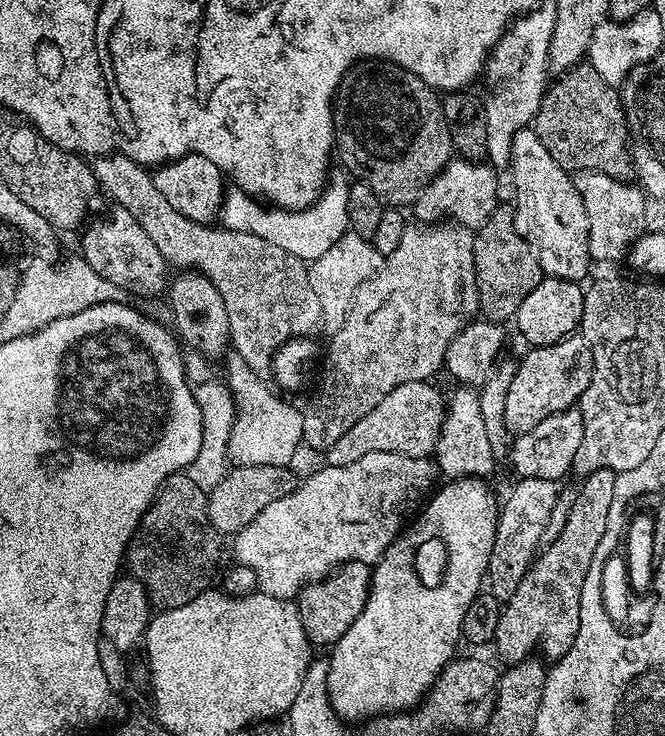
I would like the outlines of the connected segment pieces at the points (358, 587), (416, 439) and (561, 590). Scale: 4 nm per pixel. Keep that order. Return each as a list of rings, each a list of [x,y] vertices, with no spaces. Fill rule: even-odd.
[[[351,560],[341,564],[336,571],[322,580],[313,580],[306,585],[298,597],[298,607],[302,618],[302,630],[306,630],[309,641],[313,645],[331,646],[354,626],[354,618],[362,614],[366,606],[368,591],[372,585],[372,568],[369,565]]]
[[[427,380],[406,382],[394,386],[366,418],[354,422],[334,446],[326,449],[328,464],[334,466],[350,466],[350,462],[358,462],[358,458],[366,458],[366,454],[375,452],[397,452],[407,456],[428,456],[435,453],[439,440],[440,427],[443,424],[446,400],[435,388],[435,383]]]
[[[603,468],[602,470],[594,470],[589,476],[583,477],[582,483],[579,485],[576,493],[576,501],[574,506],[570,506],[570,514],[566,518],[566,526],[562,526],[562,534],[558,534],[558,538],[554,538],[552,544],[547,545],[533,560],[531,568],[522,578],[522,582],[518,582],[518,590],[514,590],[514,594],[503,605],[500,617],[498,618],[498,630],[494,630],[494,647],[496,652],[505,661],[505,665],[511,666],[529,659],[533,654],[539,653],[545,661],[555,662],[561,660],[564,655],[570,650],[570,646],[574,646],[574,638],[578,634],[578,626],[580,625],[580,603],[582,602],[582,582],[586,582],[586,570],[590,570],[590,558],[594,558],[594,550],[598,546],[599,540],[602,538],[602,534],[606,534],[606,518],[608,517],[608,511],[610,510],[610,502],[614,502],[614,486],[615,476],[609,470],[609,468]]]

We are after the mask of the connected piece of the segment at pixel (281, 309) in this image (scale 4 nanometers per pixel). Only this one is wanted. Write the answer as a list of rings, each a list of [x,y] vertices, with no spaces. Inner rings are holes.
[[[116,153],[105,154],[101,157],[95,157],[92,162],[93,172],[96,176],[97,185],[104,191],[108,190],[109,194],[116,200],[115,205],[119,208],[125,209],[140,226],[142,230],[146,231],[146,234],[153,239],[154,246],[158,247],[165,258],[165,260],[173,267],[182,270],[197,270],[201,271],[204,276],[209,277],[218,290],[218,294],[222,297],[222,302],[225,303],[226,316],[230,322],[230,344],[233,349],[242,354],[242,357],[246,358],[247,365],[250,366],[251,370],[264,374],[273,367],[273,360],[276,356],[276,352],[280,347],[283,346],[288,340],[293,340],[296,337],[311,337],[312,331],[321,327],[321,302],[318,301],[318,294],[315,293],[314,288],[309,282],[308,267],[307,263],[303,260],[298,259],[294,254],[287,253],[286,250],[282,249],[282,246],[277,246],[274,242],[269,242],[264,238],[255,237],[254,234],[243,233],[242,231],[230,231],[220,226],[202,224],[194,222],[193,219],[186,218],[185,215],[179,214],[178,210],[174,210],[174,206],[170,205],[158,188],[154,185],[154,180],[151,173],[145,168],[145,165],[134,162],[133,159],[126,158],[124,155],[118,155]]]

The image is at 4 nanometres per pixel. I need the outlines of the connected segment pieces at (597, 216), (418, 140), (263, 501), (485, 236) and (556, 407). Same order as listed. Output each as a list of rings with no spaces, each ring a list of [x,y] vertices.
[[[586,172],[574,180],[578,194],[586,206],[590,222],[590,254],[593,261],[620,260],[646,231],[644,225],[644,200],[646,196],[635,183],[615,180],[606,174]]]
[[[362,60],[349,68],[336,87],[336,95],[332,97],[332,134],[334,152],[338,160],[345,164],[343,167],[353,177],[368,184],[370,190],[374,190],[374,194],[378,194],[378,198],[389,208],[404,210],[415,204],[420,191],[454,156],[444,105],[436,89],[422,82],[418,74],[410,74],[389,60]]]
[[[242,465],[225,472],[222,482],[207,493],[209,520],[214,530],[221,534],[235,534],[250,526],[250,522],[270,506],[270,502],[278,502],[278,498],[296,489],[298,476],[292,471],[291,467],[284,466]]]
[[[497,203],[494,214],[486,218],[481,228],[475,229],[472,237],[474,246],[474,270],[478,286],[478,305],[483,319],[493,322],[508,322],[515,317],[518,306],[522,306],[526,294],[538,286],[545,275],[531,244],[518,234],[516,210],[511,203]]]
[[[579,334],[567,336],[557,344],[532,346],[527,350],[529,352],[524,357],[519,357],[514,380],[506,395],[505,424],[512,434],[534,430],[534,426],[548,416],[573,407],[586,386],[590,386],[594,370],[590,342]]]

